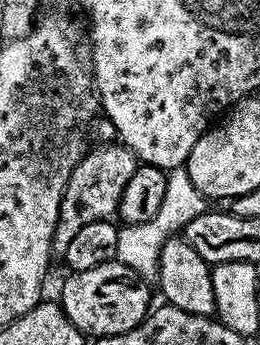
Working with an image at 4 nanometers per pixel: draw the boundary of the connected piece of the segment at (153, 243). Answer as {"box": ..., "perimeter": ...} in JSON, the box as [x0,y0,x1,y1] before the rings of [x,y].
{"box":[115,168,208,279],"perimeter":[[[186,168],[170,170],[165,183],[165,200],[161,203],[157,215],[145,223],[124,224],[120,228],[115,260],[125,263],[125,267],[137,271],[137,275],[141,275],[144,279],[158,278],[159,260],[165,243],[184,229],[195,216],[208,212],[208,209],[208,198],[204,197],[201,191],[197,191],[197,187],[193,187]]]}

